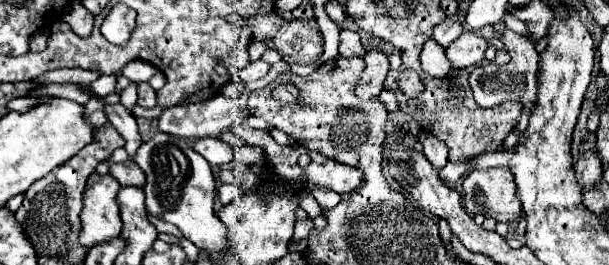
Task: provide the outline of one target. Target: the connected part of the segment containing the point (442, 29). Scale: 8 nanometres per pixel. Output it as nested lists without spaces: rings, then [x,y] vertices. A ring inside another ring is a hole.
[[[444,19],[442,23],[438,23],[432,31],[432,39],[436,43],[442,43],[444,47],[448,47],[454,39],[458,39],[462,35],[462,25],[454,19]]]

